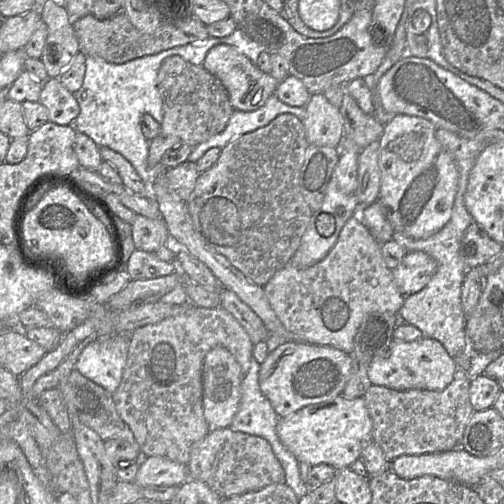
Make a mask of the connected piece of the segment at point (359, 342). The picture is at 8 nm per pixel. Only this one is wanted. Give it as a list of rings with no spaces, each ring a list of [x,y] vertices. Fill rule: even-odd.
[[[372,312],[365,316],[355,335],[351,357],[350,377],[342,391],[346,399],[363,397],[372,385],[367,374],[368,367],[375,357],[384,355],[393,340],[393,331],[396,328],[396,314],[389,312]]]

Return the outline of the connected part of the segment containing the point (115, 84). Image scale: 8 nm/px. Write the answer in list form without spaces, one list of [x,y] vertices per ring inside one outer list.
[[[236,28],[225,37],[208,37],[203,41],[178,46],[161,51],[157,54],[146,55],[114,64],[100,57],[86,56],[86,70],[82,86],[73,93],[80,112],[73,122],[76,132],[81,132],[91,138],[98,147],[107,147],[121,154],[134,167],[145,185],[145,194],[139,196],[153,197],[153,171],[148,165],[149,142],[142,134],[140,118],[143,114],[150,114],[159,124],[163,121],[163,103],[157,86],[158,71],[162,62],[170,56],[178,55],[193,65],[202,65],[208,51],[218,45],[234,46],[253,64],[265,47],[252,40],[245,32]]]

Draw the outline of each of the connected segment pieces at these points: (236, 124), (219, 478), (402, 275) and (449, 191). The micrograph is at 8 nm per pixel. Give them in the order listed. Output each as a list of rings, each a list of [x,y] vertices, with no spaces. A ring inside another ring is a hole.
[[[274,93],[266,100],[266,103],[262,107],[255,111],[244,112],[234,109],[225,129],[221,133],[195,146],[187,161],[197,163],[210,148],[218,147],[222,149],[234,138],[264,127],[278,115],[284,113],[296,116],[301,122],[306,117],[305,107],[286,105]]]
[[[230,427],[210,431],[190,448],[189,479],[206,483],[222,498],[257,491],[285,482],[285,472],[264,438],[233,431]]]
[[[409,251],[401,262],[392,269],[395,282],[403,296],[422,290],[437,270],[434,258],[422,251]]]
[[[391,115],[388,122],[384,125],[384,131],[380,138],[379,148],[379,169],[381,186],[378,201],[385,209],[386,217],[393,226],[394,231],[400,232],[413,239],[425,239],[441,230],[450,220],[455,196],[458,189],[459,171],[453,157],[443,148],[436,138],[436,127],[429,120],[411,115]]]

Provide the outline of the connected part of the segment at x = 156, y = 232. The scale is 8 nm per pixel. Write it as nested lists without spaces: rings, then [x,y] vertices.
[[[135,215],[132,226],[132,238],[137,250],[155,252],[161,246],[171,242],[168,229],[162,219],[149,219]]]

